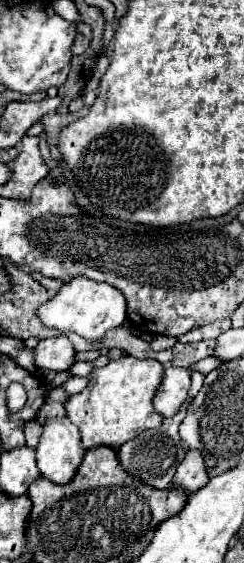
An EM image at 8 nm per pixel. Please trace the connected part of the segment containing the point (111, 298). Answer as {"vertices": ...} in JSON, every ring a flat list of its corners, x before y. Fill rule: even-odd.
{"vertices":[[77,277,65,283,53,299,41,305,37,309,37,317,49,329,55,329,61,333,77,333,87,341,101,341,109,329,119,327,125,321,125,309,127,309,127,303,121,291,117,291,107,283,97,283,87,277,81,277,81,279]]}

